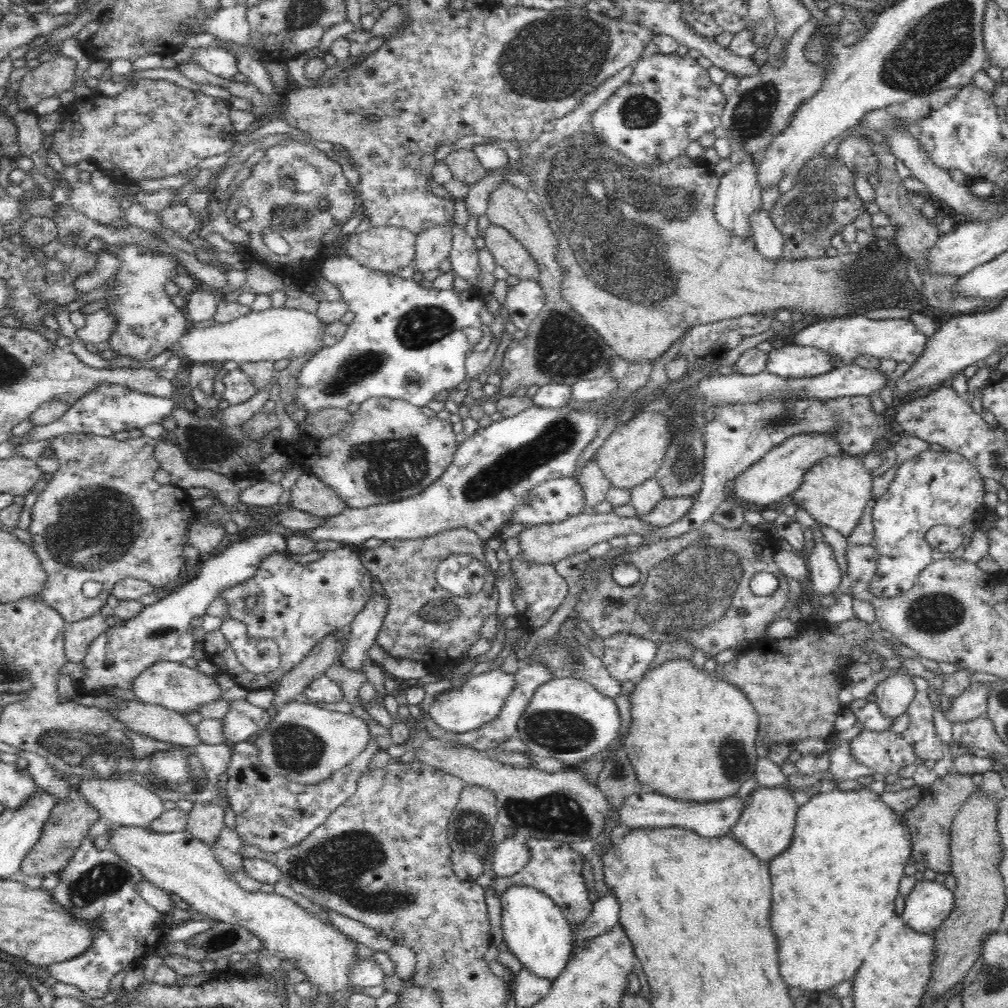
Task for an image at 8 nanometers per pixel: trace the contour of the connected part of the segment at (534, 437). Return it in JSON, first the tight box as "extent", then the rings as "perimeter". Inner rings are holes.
{"extent":[306,404,603,546],"perimeter":[[[531,404],[521,414],[492,422],[487,428],[478,429],[466,440],[459,440],[450,466],[430,486],[421,493],[396,501],[375,504],[365,509],[346,509],[342,514],[326,517],[326,522],[318,528],[306,531],[307,537],[318,542],[338,542],[346,546],[362,545],[369,538],[383,541],[414,540],[430,537],[443,530],[469,528],[482,540],[497,536],[497,531],[504,522],[510,521],[516,506],[524,504],[532,488],[550,479],[578,474],[578,457],[582,450],[593,441],[603,416],[592,412],[576,411],[566,406],[562,408],[540,408]]]}

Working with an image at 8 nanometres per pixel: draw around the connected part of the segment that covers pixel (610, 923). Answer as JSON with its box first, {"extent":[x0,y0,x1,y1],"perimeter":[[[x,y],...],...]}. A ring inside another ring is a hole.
{"extent":[572,890,620,955],"perimeter":[[[612,890],[607,896],[597,899],[589,917],[586,917],[575,930],[572,955],[576,954],[576,950],[584,946],[588,940],[610,932],[616,924],[619,924],[619,908],[620,903],[612,894]]]}

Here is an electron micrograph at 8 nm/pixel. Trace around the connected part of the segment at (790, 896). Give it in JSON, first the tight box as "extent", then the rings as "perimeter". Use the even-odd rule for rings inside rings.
{"extent":[769,788,912,994],"perimeter":[[[835,788],[833,791],[819,793],[812,796],[808,802],[797,808],[797,817],[793,826],[792,842],[783,853],[777,854],[770,862],[769,869],[772,881],[772,914],[770,914],[770,924],[772,924],[772,932],[776,934],[778,940],[778,960],[780,960],[780,974],[782,980],[788,986],[801,987],[805,991],[817,994],[822,991],[831,989],[833,986],[850,980],[855,977],[856,970],[860,968],[862,958],[870,952],[873,944],[872,940],[876,940],[878,930],[883,927],[884,922],[888,920],[888,914],[894,912],[896,897],[898,892],[898,884],[904,873],[904,866],[908,864],[912,852],[912,839],[909,827],[906,828],[900,822],[900,819],[886,803],[880,799],[880,794],[869,790],[841,791]]]}

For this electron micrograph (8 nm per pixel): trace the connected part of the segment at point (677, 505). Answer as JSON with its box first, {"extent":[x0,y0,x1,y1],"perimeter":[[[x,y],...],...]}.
{"extent":[640,497,694,528],"perimeter":[[[693,497],[663,498],[654,506],[654,510],[650,514],[640,516],[640,519],[644,519],[652,527],[662,528],[684,518],[686,513],[690,512],[690,508],[694,506],[694,502]]]}

